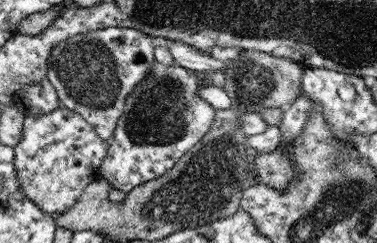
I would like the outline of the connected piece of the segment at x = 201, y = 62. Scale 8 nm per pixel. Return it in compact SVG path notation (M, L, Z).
M179 41L170 43L169 47L166 47L170 50L176 64L190 71L199 70L199 72L207 73L209 70L225 70L228 66L227 61L222 63L216 61L208 52Z

